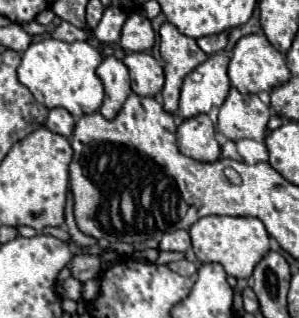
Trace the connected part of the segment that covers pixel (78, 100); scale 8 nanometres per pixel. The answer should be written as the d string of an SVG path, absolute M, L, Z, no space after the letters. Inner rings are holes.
M45 39L29 45L29 49L21 57L17 75L39 103L49 109L65 107L75 119L79 119L81 115L95 113L103 103L103 83L95 73L99 63L99 51L85 41L65 43L59 39Z

